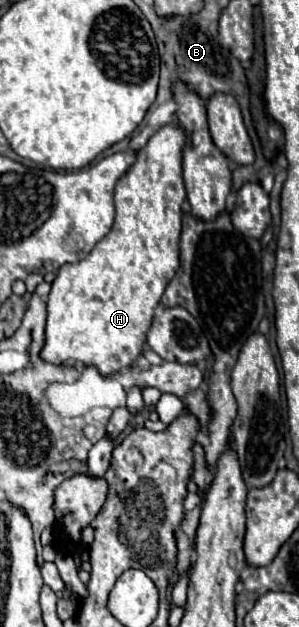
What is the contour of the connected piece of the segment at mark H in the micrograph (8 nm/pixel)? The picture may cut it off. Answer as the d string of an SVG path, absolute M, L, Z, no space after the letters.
M175 124L163 126L137 154L135 164L119 178L115 186L115 224L111 232L95 244L95 248L77 264L59 268L47 296L47 326L45 346L39 352L41 360L51 364L83 364L93 366L101 376L113 376L141 356L147 330L159 300L179 268L179 232L181 208L187 192L183 188L179 148L183 148L183 132Z

